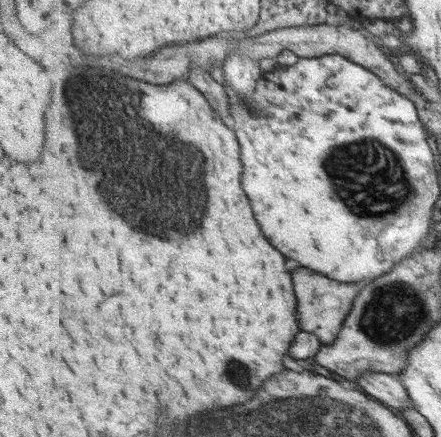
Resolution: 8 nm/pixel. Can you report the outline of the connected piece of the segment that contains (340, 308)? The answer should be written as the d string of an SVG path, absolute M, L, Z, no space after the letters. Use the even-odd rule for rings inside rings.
M300 267L294 269L294 285L296 285L294 291L298 291L298 319L302 321L302 329L317 335L324 345L332 345L337 341L338 334L341 333L345 319L349 317L363 284L342 283Z

